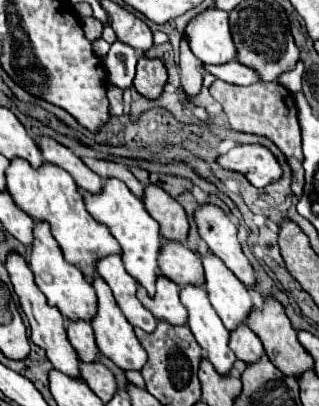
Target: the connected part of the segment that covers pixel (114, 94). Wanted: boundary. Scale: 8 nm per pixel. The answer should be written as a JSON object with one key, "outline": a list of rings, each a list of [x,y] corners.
{"outline":[[[108,85],[106,87],[106,95],[110,101],[110,113],[112,115],[122,115],[122,89],[116,85]]]}

